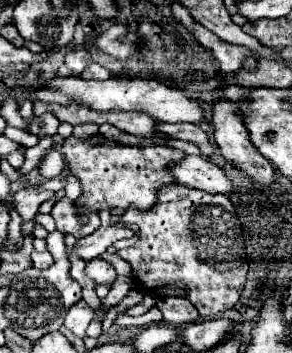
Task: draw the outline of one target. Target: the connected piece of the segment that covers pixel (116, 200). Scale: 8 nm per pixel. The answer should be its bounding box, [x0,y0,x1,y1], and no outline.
[61,134,187,210]

